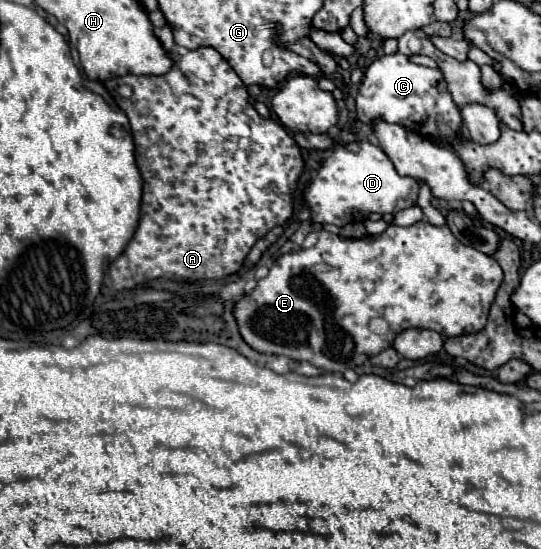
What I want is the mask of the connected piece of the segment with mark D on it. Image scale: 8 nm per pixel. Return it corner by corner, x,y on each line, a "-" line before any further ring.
370,140
350,142
336,148
318,170
316,178
304,190
312,208
312,222
346,226
350,222
364,222
372,212
396,214
416,204
418,182
410,176
400,176
382,148

